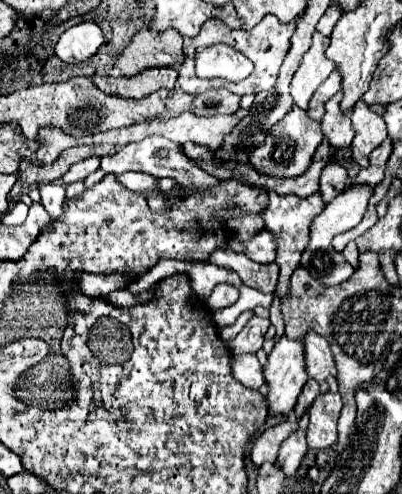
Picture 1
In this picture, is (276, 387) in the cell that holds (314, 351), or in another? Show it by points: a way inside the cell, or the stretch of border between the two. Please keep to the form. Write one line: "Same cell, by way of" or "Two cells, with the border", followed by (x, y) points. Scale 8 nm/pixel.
Two cells, with the border (302, 340), (305, 369), (307, 375), (310, 378)

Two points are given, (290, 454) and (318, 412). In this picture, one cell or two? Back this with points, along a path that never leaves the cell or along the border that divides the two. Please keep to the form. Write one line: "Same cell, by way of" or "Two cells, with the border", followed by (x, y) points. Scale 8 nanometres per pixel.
Two cells, with the border (306, 414), (308, 414), (309, 416), (309, 422), (306, 432), (308, 450)

